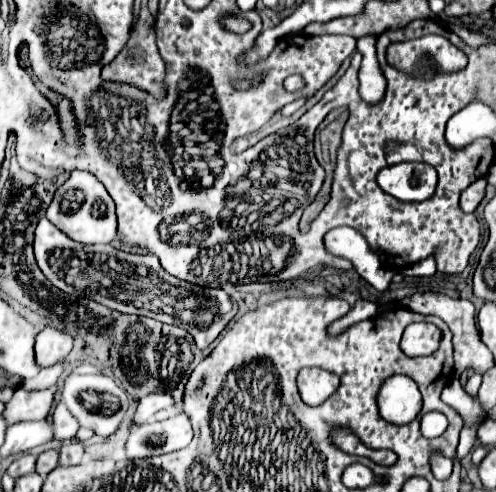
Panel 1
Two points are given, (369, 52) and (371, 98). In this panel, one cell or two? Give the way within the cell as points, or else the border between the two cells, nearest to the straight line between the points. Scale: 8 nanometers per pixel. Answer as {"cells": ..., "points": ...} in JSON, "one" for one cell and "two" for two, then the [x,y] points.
{"cells":"one","points":[[371,75]]}

